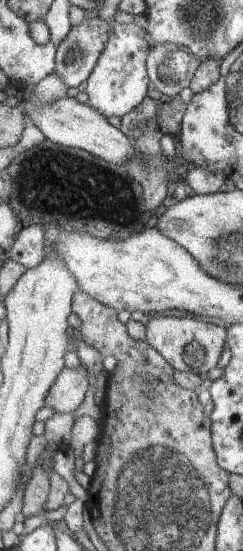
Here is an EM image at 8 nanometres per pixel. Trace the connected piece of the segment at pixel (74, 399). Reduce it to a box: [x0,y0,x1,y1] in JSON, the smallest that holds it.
[45,363,89,414]

